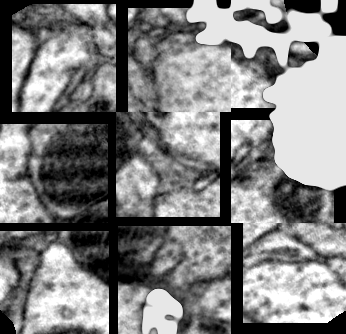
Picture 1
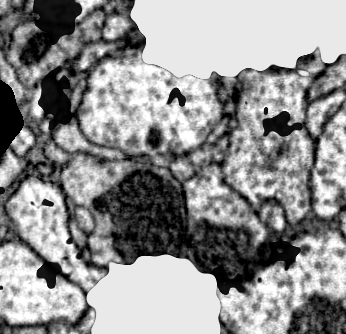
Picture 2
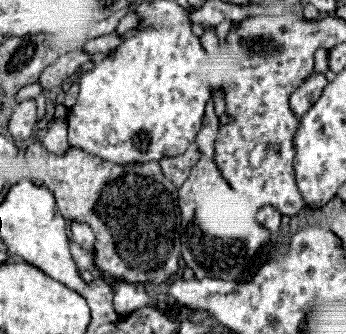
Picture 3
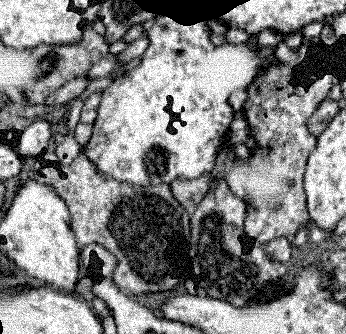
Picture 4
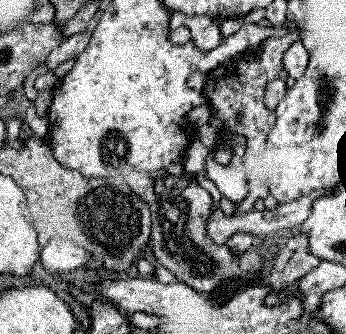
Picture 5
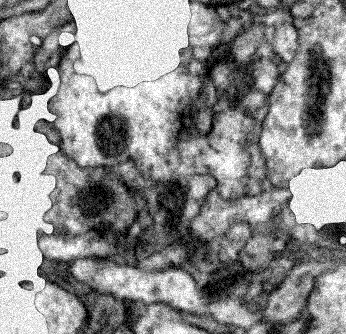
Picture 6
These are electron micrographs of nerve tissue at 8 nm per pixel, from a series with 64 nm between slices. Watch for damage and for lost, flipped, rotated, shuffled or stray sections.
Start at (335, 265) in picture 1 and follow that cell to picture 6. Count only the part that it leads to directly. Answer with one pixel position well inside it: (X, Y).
(285, 44)

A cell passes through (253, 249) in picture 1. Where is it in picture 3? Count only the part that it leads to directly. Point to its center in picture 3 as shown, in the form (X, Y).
(305, 96)

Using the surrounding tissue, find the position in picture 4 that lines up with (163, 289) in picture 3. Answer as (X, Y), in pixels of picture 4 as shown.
(170, 310)

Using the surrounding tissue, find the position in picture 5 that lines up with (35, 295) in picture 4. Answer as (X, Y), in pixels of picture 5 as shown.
(0, 291)

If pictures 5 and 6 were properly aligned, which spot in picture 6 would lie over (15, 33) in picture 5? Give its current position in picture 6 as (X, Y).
(8, 22)

